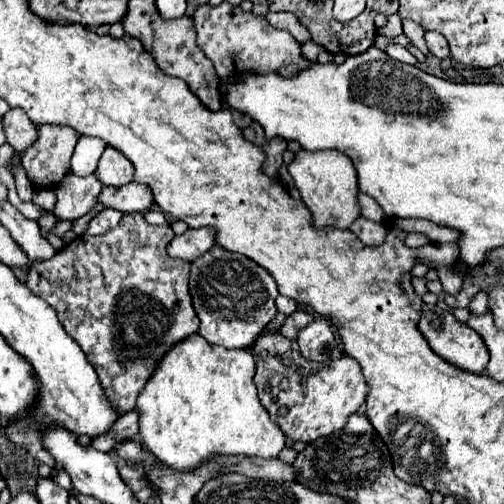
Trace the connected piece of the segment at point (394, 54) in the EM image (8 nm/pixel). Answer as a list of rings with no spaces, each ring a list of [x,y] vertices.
[[[388,45],[388,47],[386,47],[386,53],[388,53],[392,59],[400,61],[400,63],[408,63],[408,65],[416,65],[416,63],[418,63],[416,57],[414,57],[406,47],[402,47],[402,45]]]

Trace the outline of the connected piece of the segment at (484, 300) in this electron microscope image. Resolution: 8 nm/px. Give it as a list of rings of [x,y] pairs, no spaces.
[[[480,291],[480,293],[476,293],[468,309],[470,309],[472,313],[474,313],[474,309],[476,309],[476,313],[484,313],[484,311],[488,311],[488,291]]]

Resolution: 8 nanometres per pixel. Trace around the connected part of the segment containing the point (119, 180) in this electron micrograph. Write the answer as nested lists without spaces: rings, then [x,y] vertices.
[[[106,147],[94,175],[98,177],[98,181],[102,181],[102,185],[122,187],[122,185],[132,183],[134,167],[130,165],[130,161],[126,157],[122,157],[120,151],[116,151],[112,147]]]

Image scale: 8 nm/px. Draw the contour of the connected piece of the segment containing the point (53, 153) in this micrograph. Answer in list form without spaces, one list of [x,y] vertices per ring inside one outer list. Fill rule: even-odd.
[[[40,125],[38,133],[40,133],[40,139],[28,151],[24,151],[22,165],[36,187],[56,187],[62,181],[62,177],[70,171],[70,157],[74,153],[74,145],[80,135],[60,125]]]

